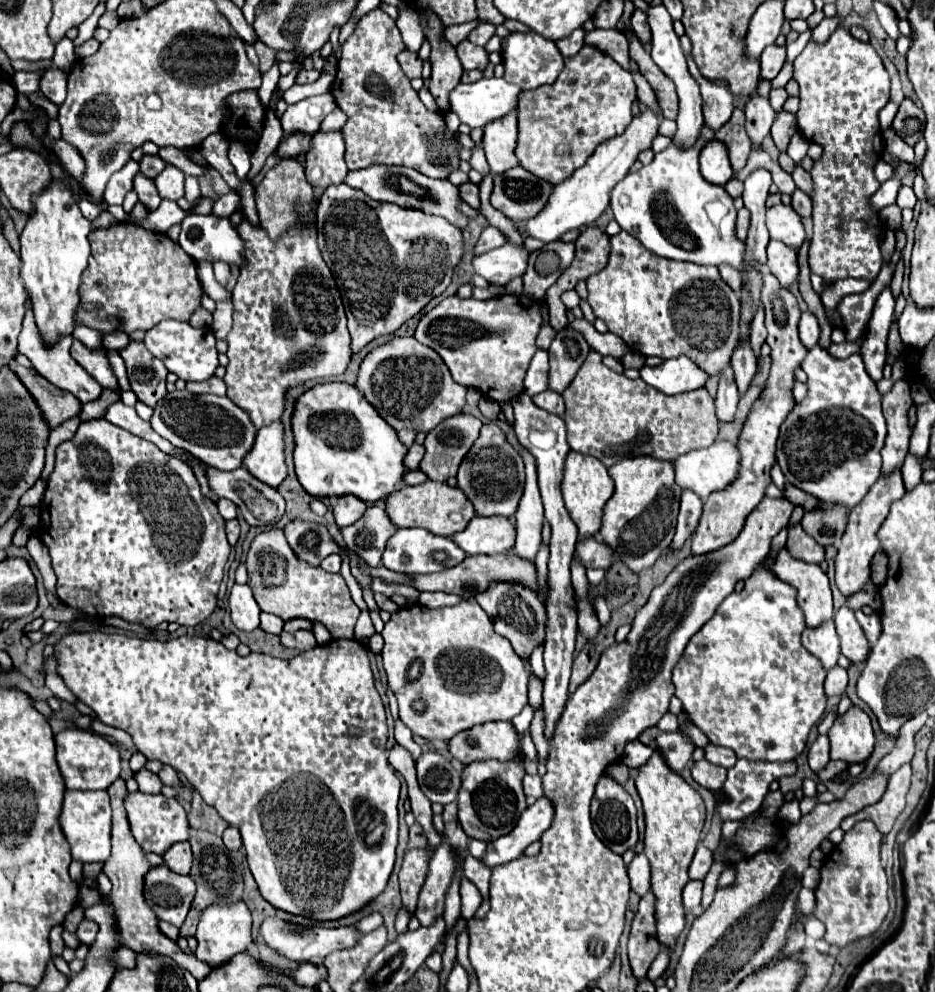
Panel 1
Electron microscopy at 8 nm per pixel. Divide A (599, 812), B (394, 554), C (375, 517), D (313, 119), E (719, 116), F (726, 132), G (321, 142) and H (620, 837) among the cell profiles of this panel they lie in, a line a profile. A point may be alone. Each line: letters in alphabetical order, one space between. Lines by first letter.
A H
B
C
D
E
F
G

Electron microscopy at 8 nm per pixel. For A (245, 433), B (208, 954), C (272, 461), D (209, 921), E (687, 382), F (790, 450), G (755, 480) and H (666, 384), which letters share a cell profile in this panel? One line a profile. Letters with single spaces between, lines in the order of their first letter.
A
B D
C
E H
F
G

